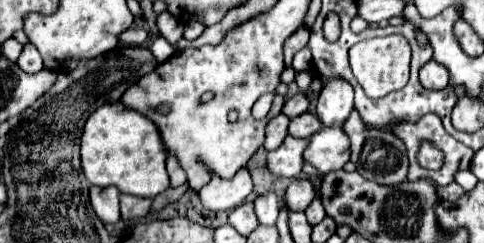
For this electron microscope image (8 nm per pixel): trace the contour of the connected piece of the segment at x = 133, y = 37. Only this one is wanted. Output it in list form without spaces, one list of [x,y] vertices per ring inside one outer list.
[[[129,28],[121,34],[121,44],[131,44],[131,46],[141,46],[147,40],[147,30],[143,28]]]

